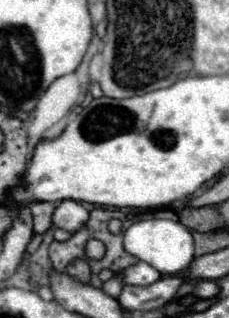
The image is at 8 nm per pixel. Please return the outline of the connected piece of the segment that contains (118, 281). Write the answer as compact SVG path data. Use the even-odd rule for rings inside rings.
M118 273L118 275L114 275L110 281L106 281L102 289L104 289L104 293L108 293L110 297L118 297L120 291L122 291L122 285L124 285L124 275Z

